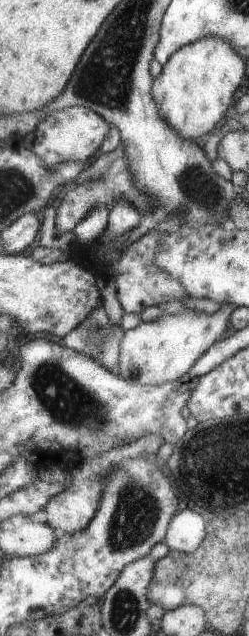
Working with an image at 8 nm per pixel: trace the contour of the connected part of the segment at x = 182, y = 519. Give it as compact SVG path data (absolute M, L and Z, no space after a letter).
M183 506L171 520L165 543L173 551L181 553L195 553L207 535L208 524L199 513L191 510L191 507Z

